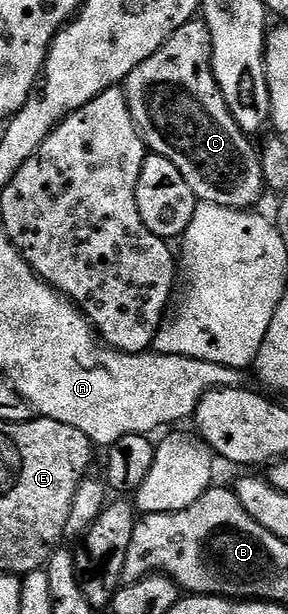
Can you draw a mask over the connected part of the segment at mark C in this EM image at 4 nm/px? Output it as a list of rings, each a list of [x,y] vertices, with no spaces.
[[[194,20],[183,24],[183,28],[176,30],[167,44],[155,52],[155,56],[143,60],[135,72],[126,76],[123,89],[129,111],[145,139],[146,147],[152,153],[171,160],[171,164],[183,172],[183,180],[191,184],[191,192],[195,192],[200,201],[237,210],[257,206],[255,204],[261,194],[266,193],[261,155],[258,147],[249,143],[252,142],[250,135],[241,130],[224,102],[223,92],[213,75],[212,40],[204,21]]]

